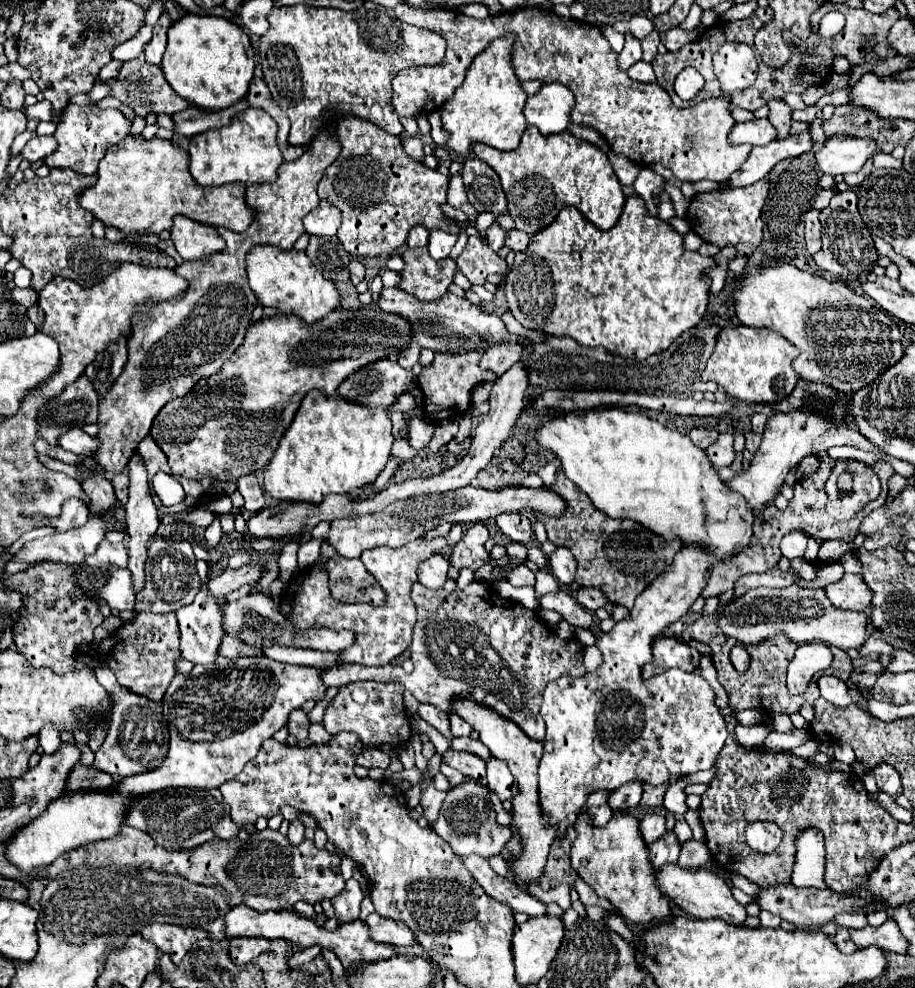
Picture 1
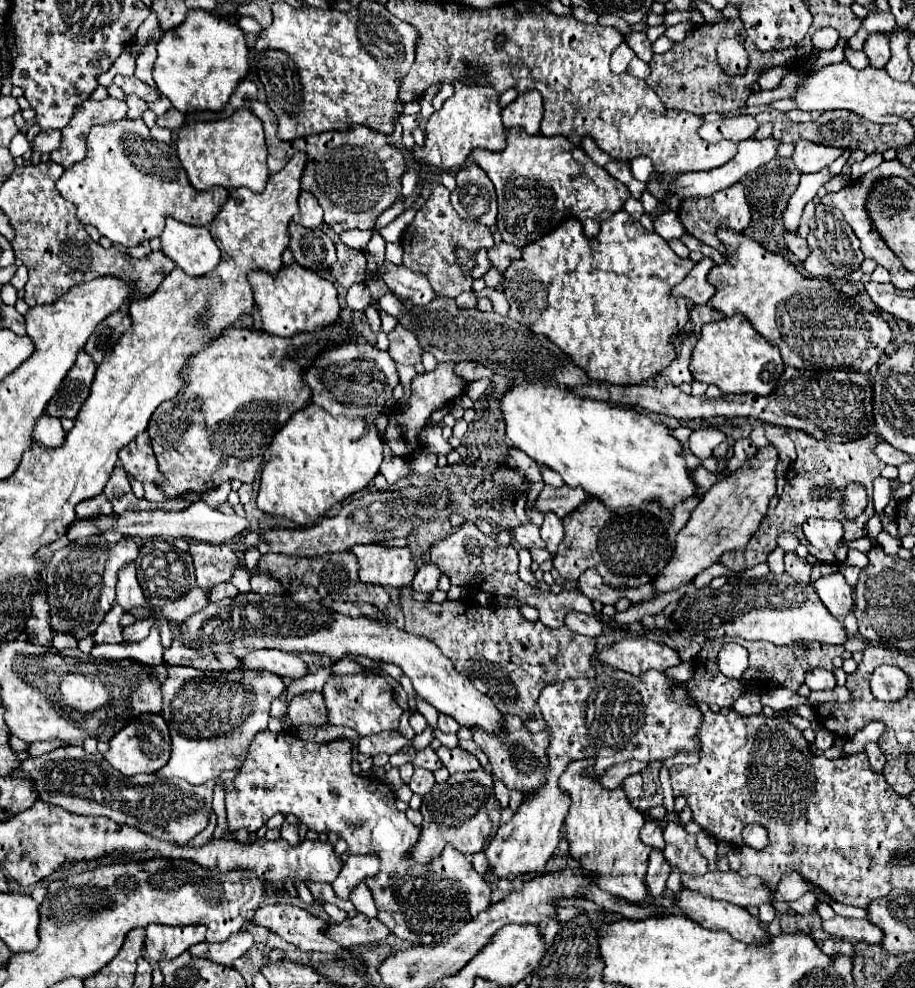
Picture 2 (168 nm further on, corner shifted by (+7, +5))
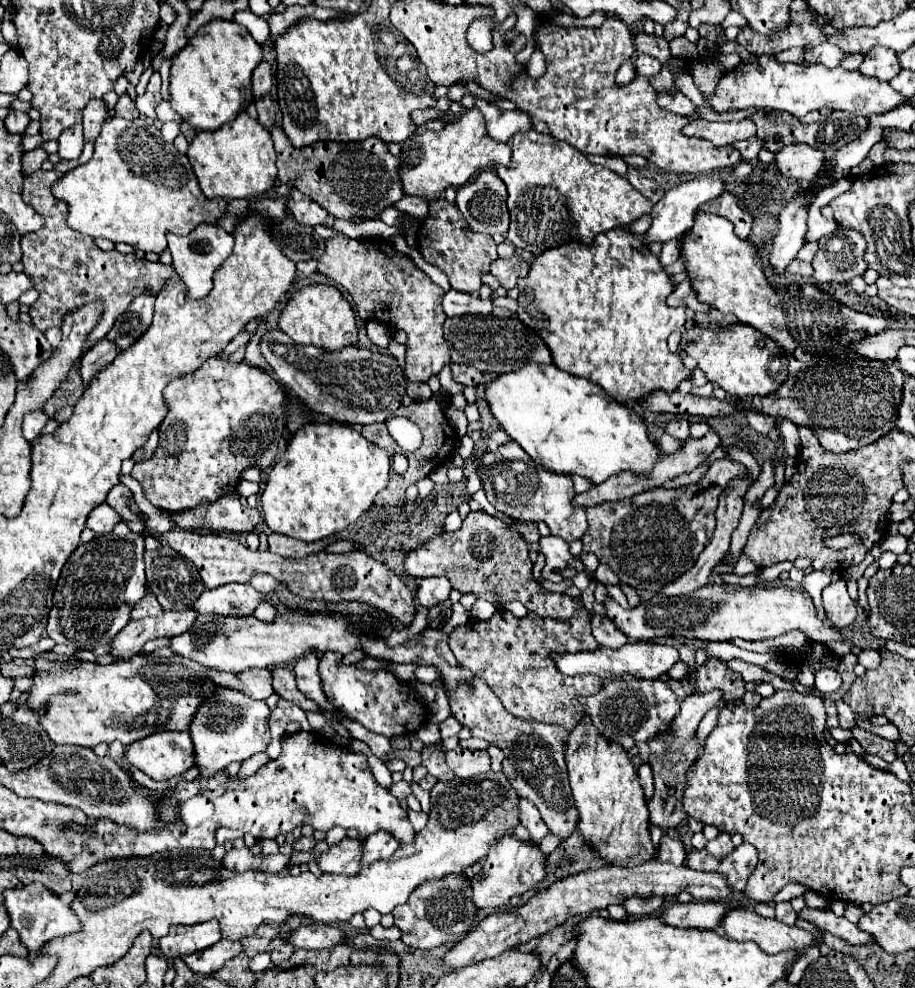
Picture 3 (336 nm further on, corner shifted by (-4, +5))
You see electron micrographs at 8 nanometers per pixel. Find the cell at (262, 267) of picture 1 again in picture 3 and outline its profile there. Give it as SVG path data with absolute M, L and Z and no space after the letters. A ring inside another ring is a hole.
M329 284L305 286L291 294L291 302L285 304L279 316L279 328L297 344L313 344L327 352L339 352L345 346L357 344L357 320L351 304L343 294Z

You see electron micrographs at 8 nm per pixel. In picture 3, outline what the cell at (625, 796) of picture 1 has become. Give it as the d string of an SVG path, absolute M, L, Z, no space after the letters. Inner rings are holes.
M645 762L639 766L639 780L641 780L641 786L643 786L643 792L645 792L645 798L649 800L653 796L653 774L651 774L651 766Z

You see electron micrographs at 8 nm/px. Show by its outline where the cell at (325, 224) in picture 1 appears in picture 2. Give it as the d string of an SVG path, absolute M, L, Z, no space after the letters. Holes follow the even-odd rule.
M302 192L298 198L298 204L300 204L300 212L294 216L296 224L306 226L306 228L318 228L324 224L324 216L322 216L324 210L318 204L318 200L314 198L314 194Z

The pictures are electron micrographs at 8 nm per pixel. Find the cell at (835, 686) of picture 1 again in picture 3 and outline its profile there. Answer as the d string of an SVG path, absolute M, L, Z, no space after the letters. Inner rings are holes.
M821 668L815 672L815 688L821 694L831 694L841 688L841 674L833 668Z

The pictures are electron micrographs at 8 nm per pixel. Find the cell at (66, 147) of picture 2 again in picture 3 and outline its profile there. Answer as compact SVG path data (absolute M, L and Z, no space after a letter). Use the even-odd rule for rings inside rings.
M93 100L85 106L83 110L83 130L85 130L85 140L95 140L97 134L101 132L101 126L105 122L105 102L103 100Z

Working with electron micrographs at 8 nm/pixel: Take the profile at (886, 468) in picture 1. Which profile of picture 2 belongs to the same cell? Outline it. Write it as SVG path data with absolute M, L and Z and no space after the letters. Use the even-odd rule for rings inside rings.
M790 430L790 438L796 444L796 452L798 458L796 462L788 468L786 472L786 486L784 486L784 494L780 494L780 504L778 508L770 510L770 514L766 514L766 518L762 520L762 526L756 530L754 538L750 538L748 546L730 554L724 554L720 558L720 564L724 564L728 570L732 572L742 572L748 570L760 562L764 562L768 558L768 554L776 548L776 538L782 532L794 532L802 544L806 544L806 538L802 536L802 524L806 518L836 518L842 522L844 526L844 542L836 548L826 548L822 550L822 554L814 554L818 560L822 562L844 562L846 552L848 552L848 538L862 538L864 532L864 524L866 520L876 514L874 512L874 504L872 504L872 482L876 476L880 476L884 462L880 462L876 458L876 454L870 450L870 446L874 446L874 442L878 442L876 434L868 434L860 440L854 442L846 442L846 444L836 444L832 440L818 440L802 430ZM848 482L860 482L866 486L868 490L868 505L866 510L856 518L856 520L846 520L840 514L840 504L842 504L842 488Z

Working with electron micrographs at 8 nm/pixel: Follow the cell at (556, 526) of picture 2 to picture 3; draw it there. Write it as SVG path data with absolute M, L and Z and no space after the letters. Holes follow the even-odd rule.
M513 440L499 446L497 452L483 452L477 460L477 476L483 482L487 500L495 506L497 512L519 522L545 522L553 536L563 538L565 542L581 540L587 530L585 508L575 508L573 498L573 480L571 476L555 474L537 466L529 454Z

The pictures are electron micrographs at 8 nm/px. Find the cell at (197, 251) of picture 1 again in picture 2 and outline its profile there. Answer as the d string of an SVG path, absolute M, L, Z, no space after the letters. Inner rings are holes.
M168 216L160 240L162 252L190 276L202 276L220 262L220 248L204 226L190 226Z

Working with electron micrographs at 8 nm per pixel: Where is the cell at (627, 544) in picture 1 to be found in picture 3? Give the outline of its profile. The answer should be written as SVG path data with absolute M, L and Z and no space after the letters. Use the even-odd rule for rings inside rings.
M715 460L707 470L707 476L701 478L697 484L689 484L677 490L649 490L645 494L637 494L635 498L627 498L621 502L605 502L601 506L593 506L587 510L589 528L583 536L583 552L591 552L599 558L599 562L607 562L619 580L627 586L647 592L661 592L663 586L675 582L681 574L693 568L695 560L709 544L713 530L715 530L715 510L719 502L719 494L727 490L727 486L735 478L743 478L747 468L733 460Z

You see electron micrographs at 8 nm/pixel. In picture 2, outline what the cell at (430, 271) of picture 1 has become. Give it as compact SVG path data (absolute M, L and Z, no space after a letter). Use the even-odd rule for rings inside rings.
M438 184L432 190L432 196L414 216L414 222L404 230L400 244L404 248L402 264L406 268L410 268L414 272L422 272L428 278L436 296L456 298L460 292L466 292L472 288L472 276L462 274L462 270L458 268L456 256L454 256L454 246L466 246L468 250L474 250L474 252L478 248L492 248L494 236L488 226L474 222L474 220L460 218L450 204L450 190L442 184Z

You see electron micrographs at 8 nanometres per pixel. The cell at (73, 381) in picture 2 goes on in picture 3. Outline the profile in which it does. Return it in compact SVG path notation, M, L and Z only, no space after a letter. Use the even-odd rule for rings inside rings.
M99 342L97 346L93 346L87 354L83 354L83 360L81 360L81 376L83 376L83 382L85 386L93 380L93 376L97 372L101 372L105 366L109 366L117 354L121 350L117 346L113 346L113 342Z

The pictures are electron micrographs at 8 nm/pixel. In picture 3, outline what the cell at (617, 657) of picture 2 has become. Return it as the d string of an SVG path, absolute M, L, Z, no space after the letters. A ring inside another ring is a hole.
M633 642L625 644L619 650L609 648L597 648L595 652L575 652L575 654L553 654L553 662L557 670L565 676L577 676L577 674L595 674L599 678L615 678L621 674L631 674L635 678L657 678L665 674L675 662L679 660L679 652L673 646L663 646L655 642Z

